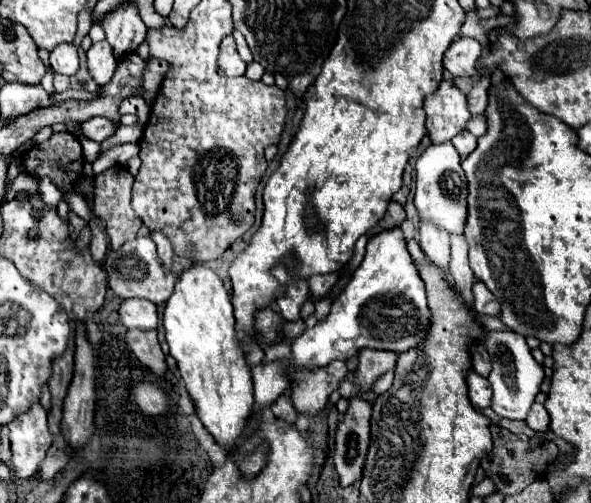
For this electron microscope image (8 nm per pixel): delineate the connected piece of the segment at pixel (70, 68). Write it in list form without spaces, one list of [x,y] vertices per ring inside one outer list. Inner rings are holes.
[[[56,45],[50,51],[50,67],[62,75],[74,75],[78,71],[78,55],[76,47],[70,45]]]

